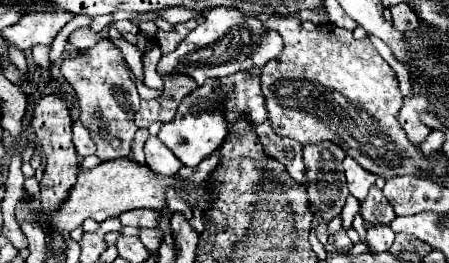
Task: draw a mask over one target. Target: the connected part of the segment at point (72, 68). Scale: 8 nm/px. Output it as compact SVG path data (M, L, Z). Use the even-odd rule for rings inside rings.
M101 37L97 41L97 45L85 49L83 53L77 53L75 57L65 59L59 65L59 73L73 85L73 89L77 93L79 107L81 107L81 121L93 133L99 159L109 161L109 159L117 159L117 157L127 157L131 153L131 141L133 141L135 131L137 131L137 125L133 123L133 117L139 111L139 101L141 99L137 95L137 85L131 79L131 69L127 65L127 61L123 59L121 49L111 39ZM95 113L101 115L101 121L107 125L111 135L115 135L123 141L121 149L115 151L109 143L105 143L101 137L97 137L99 123L95 123L95 119L93 119Z

